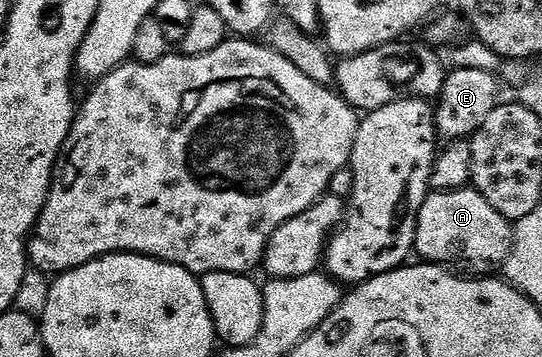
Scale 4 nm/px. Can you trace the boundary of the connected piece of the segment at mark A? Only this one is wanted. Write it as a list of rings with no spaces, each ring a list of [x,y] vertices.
[[[473,187],[448,191],[447,193],[431,192],[426,202],[418,212],[416,223],[416,239],[414,249],[421,260],[426,263],[441,263],[443,266],[453,266],[453,261],[463,261],[466,265],[498,265],[501,266],[510,253],[510,246],[514,244],[514,230],[511,222],[506,220],[484,195],[480,195]]]

